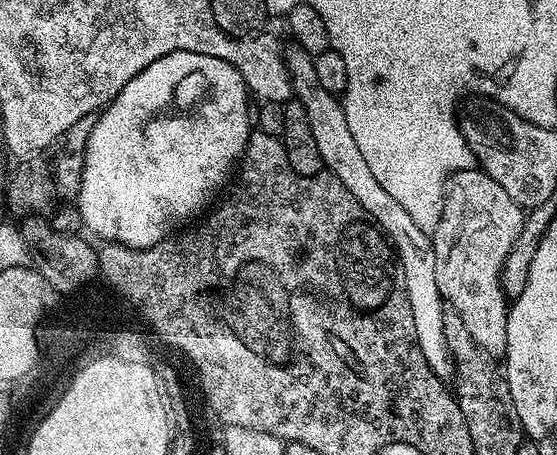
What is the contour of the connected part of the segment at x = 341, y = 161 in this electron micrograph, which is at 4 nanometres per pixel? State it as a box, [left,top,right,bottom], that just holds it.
[284,44,454,379]

